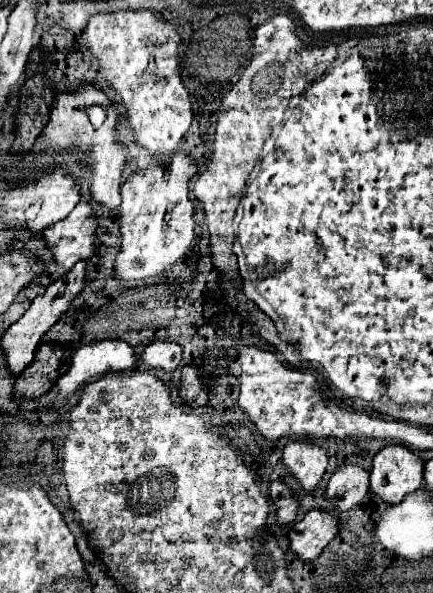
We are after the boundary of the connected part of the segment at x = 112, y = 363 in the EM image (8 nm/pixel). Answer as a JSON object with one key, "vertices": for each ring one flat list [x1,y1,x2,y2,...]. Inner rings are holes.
{"vertices":[[104,339,84,345,74,353,68,373,62,375,56,383,58,399,70,397,90,377,104,377,108,373,128,371,136,365,136,361,138,353,126,341]]}

